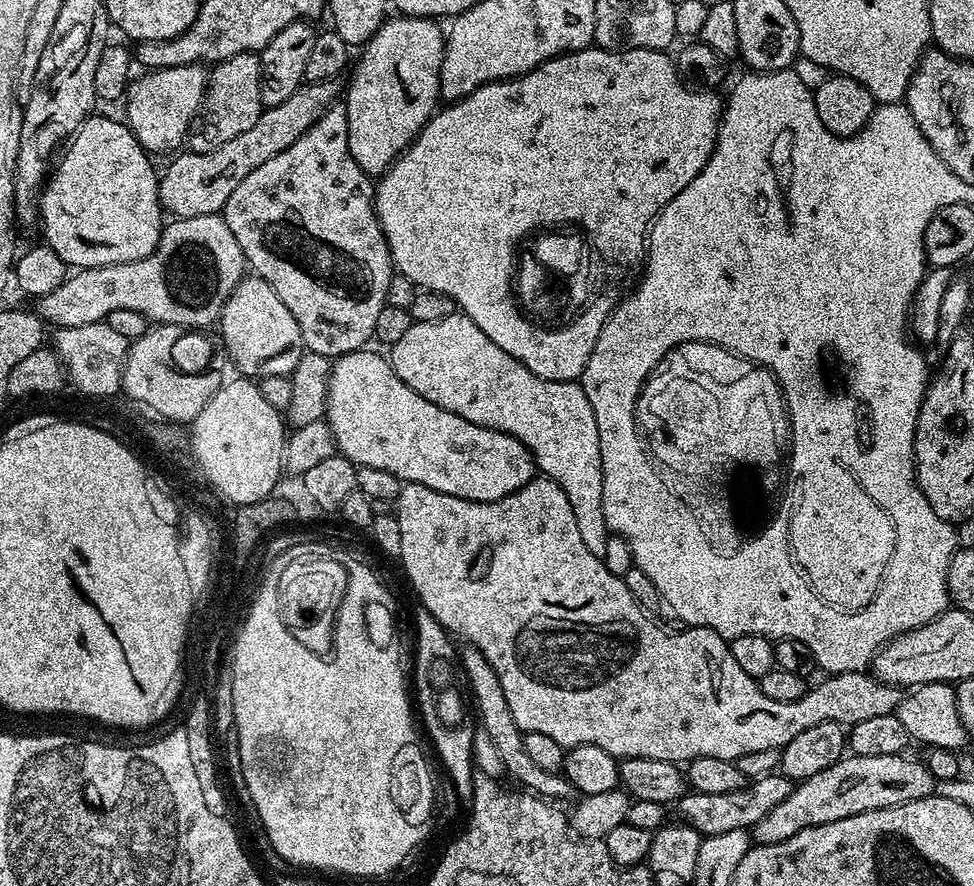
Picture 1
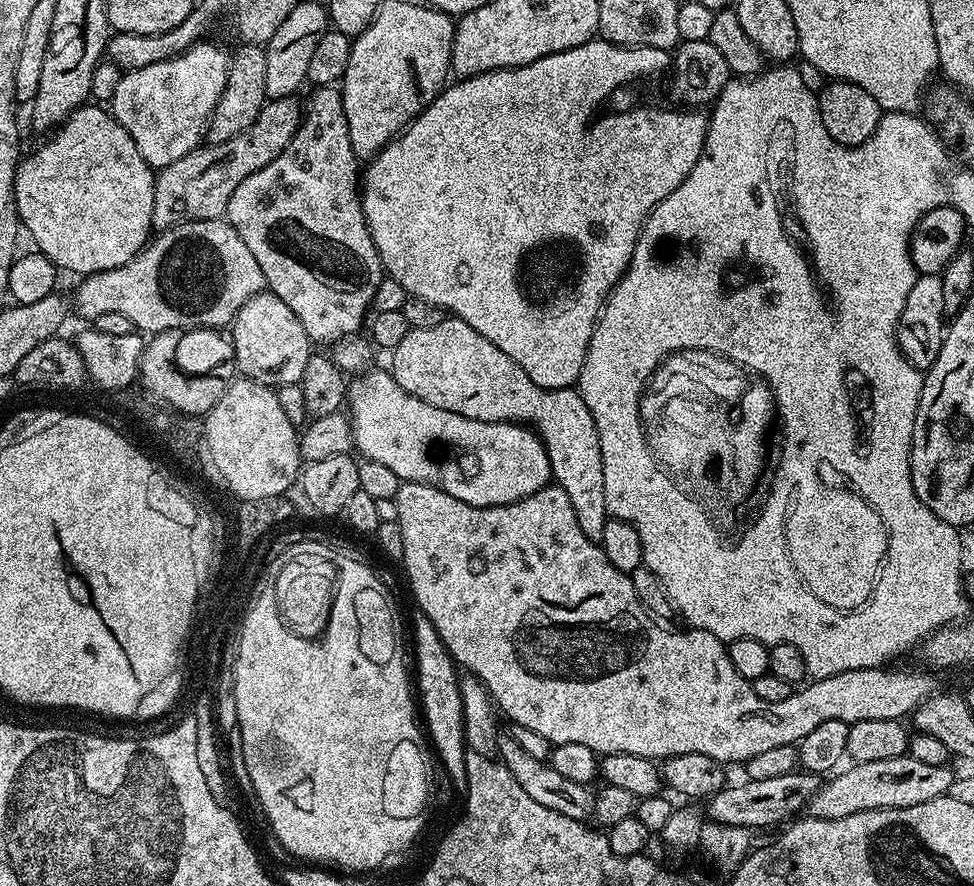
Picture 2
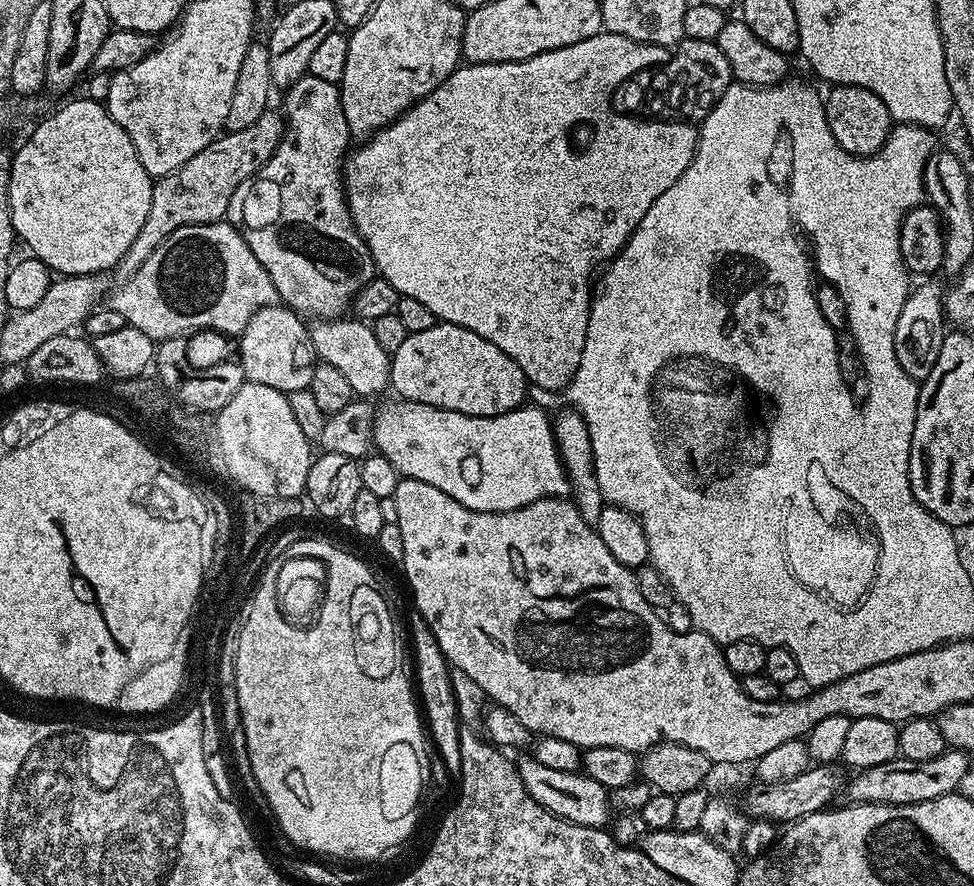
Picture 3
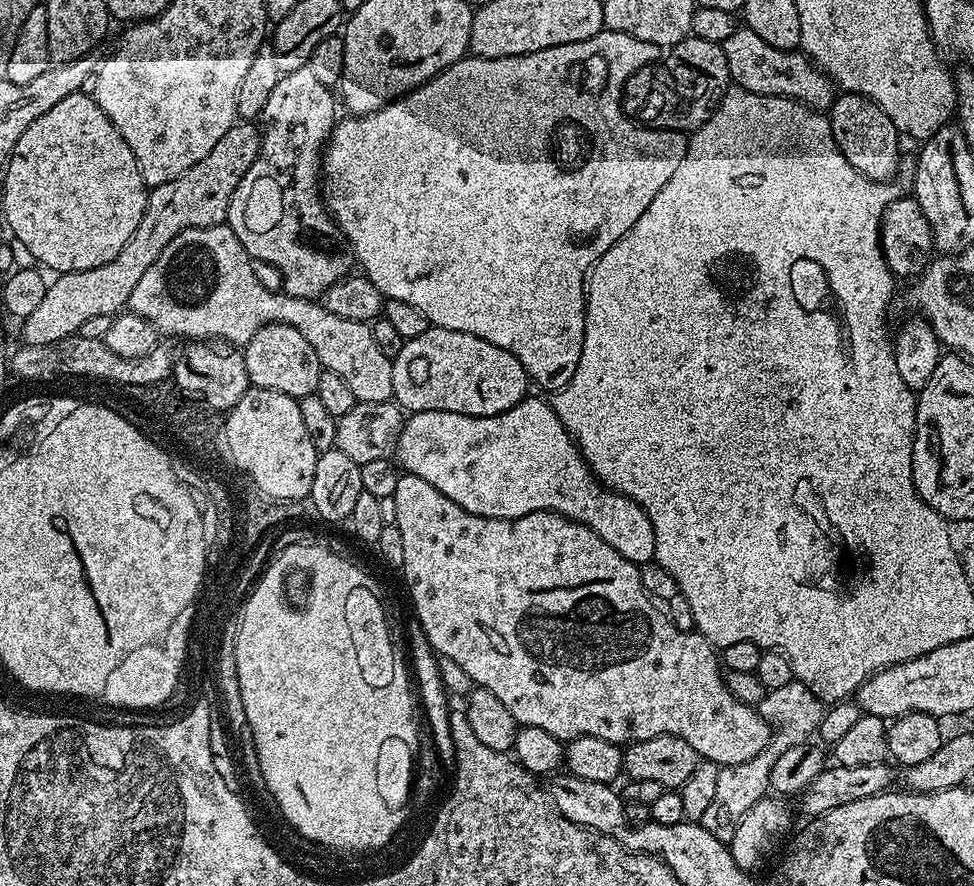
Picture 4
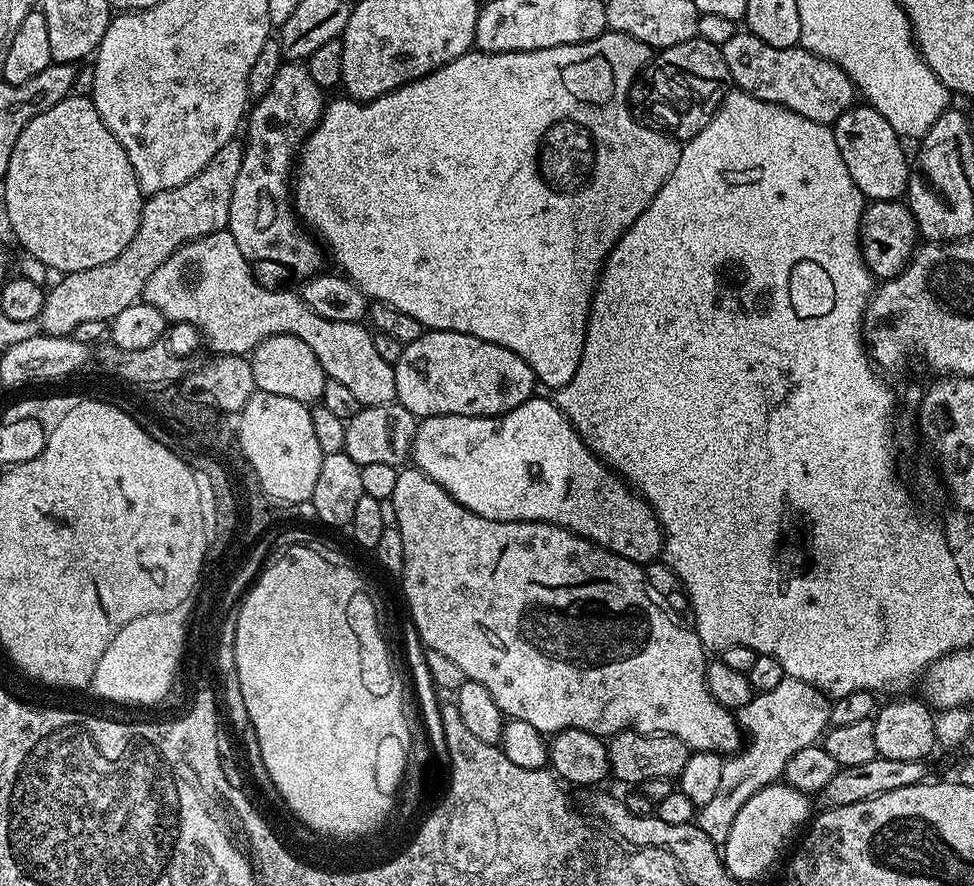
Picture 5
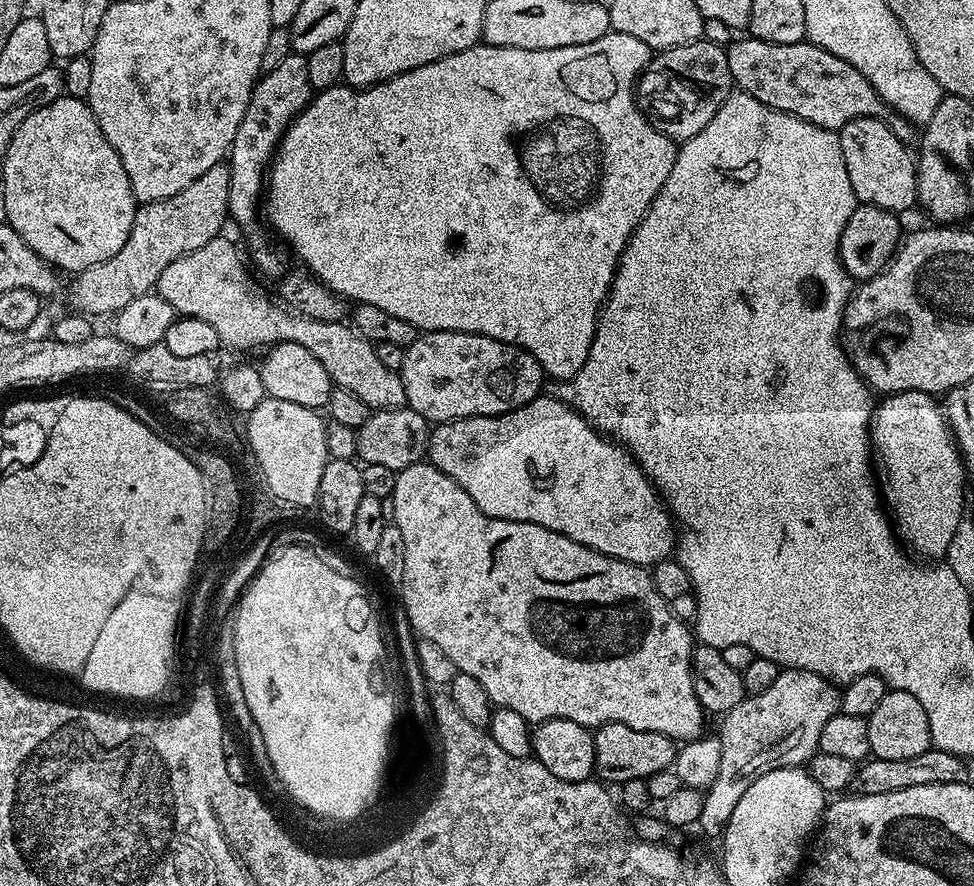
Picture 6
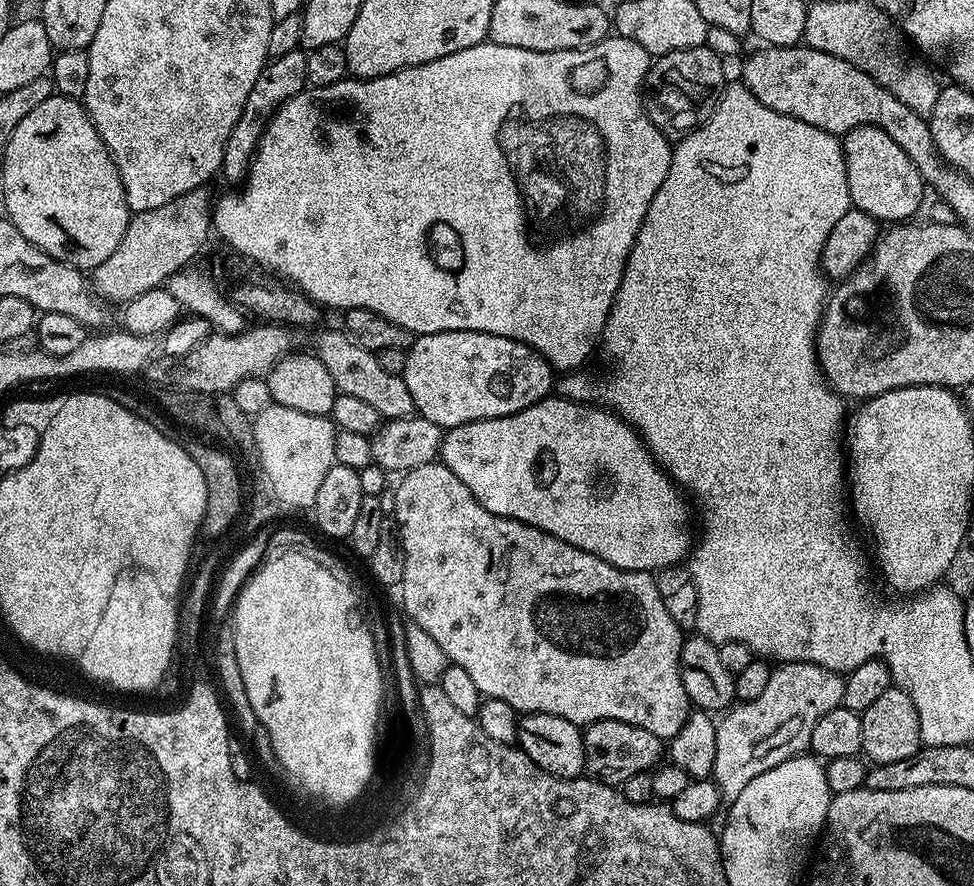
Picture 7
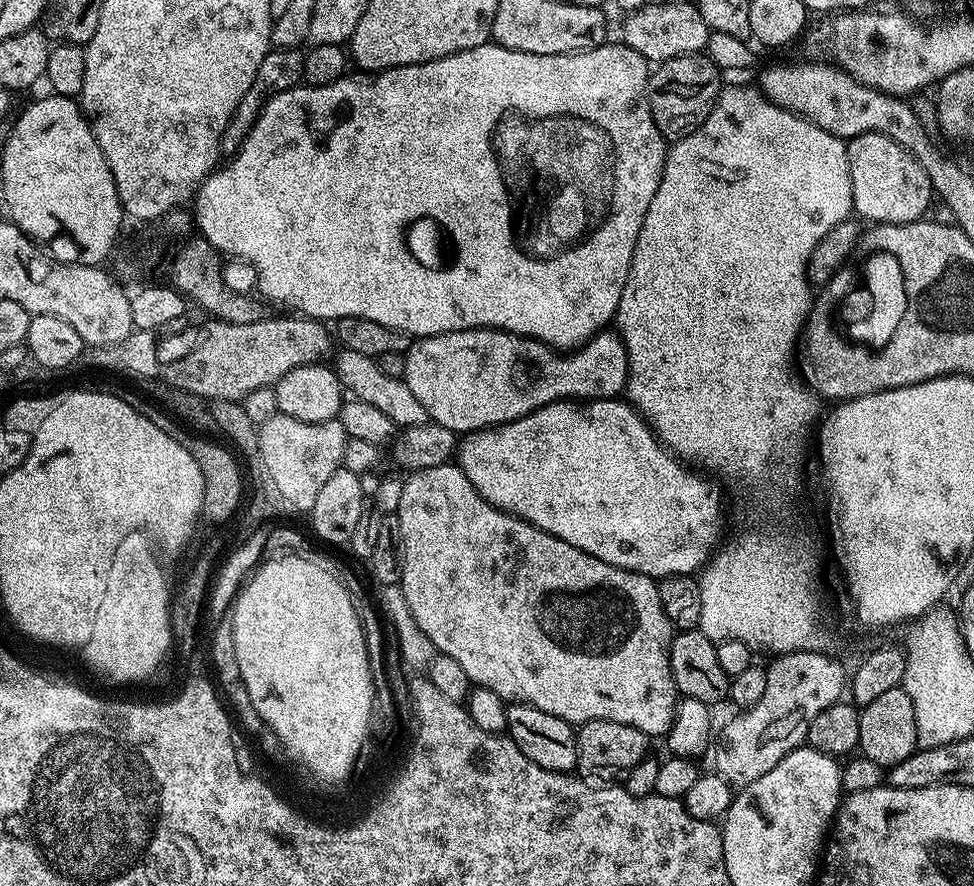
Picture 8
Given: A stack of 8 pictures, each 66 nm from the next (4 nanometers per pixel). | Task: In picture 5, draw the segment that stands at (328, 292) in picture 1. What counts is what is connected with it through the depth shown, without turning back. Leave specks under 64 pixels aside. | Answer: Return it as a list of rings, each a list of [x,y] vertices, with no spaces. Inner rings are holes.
[[[284,62],[281,63],[278,74],[274,74],[274,82],[270,86],[270,90],[266,90],[264,96],[259,97],[251,105],[250,111],[246,116],[246,132],[248,128],[248,137],[243,137],[242,143],[244,146],[244,157],[242,158],[242,170],[238,170],[238,178],[234,178],[234,198],[230,198],[230,218],[226,231],[234,238],[234,242],[238,242],[238,250],[242,250],[242,254],[250,262],[256,260],[273,260],[276,264],[281,264],[284,268],[289,268],[292,272],[297,272],[300,278],[315,276],[325,267],[324,256],[321,245],[318,243],[317,237],[298,219],[293,201],[290,199],[290,181],[294,176],[294,165],[298,160],[298,153],[303,145],[305,136],[315,128],[321,116],[324,115],[324,105],[326,103],[325,93],[318,86],[318,82],[314,82],[314,78],[310,78],[310,70],[307,63],[304,62]]]

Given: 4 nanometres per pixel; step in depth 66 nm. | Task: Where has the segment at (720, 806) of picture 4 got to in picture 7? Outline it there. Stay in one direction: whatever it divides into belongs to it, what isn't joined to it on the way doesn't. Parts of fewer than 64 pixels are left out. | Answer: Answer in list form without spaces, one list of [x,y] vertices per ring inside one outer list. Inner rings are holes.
[[[810,662],[781,663],[773,667],[770,682],[758,694],[758,698],[745,700],[727,709],[719,717],[716,725],[718,750],[714,754],[714,770],[712,776],[720,787],[720,795],[725,801],[731,802],[746,790],[746,785],[754,782],[758,774],[766,774],[766,770],[774,770],[791,756],[801,755],[811,745],[814,726],[822,714],[830,714],[830,710],[841,707],[844,703],[844,676],[832,672]]]

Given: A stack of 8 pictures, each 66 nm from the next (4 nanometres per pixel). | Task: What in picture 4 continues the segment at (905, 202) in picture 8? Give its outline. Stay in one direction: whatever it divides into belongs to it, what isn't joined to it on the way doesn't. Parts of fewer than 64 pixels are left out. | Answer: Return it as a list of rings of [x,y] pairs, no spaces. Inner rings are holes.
[[[844,92],[837,95],[826,115],[830,122],[830,130],[834,134],[834,142],[838,142],[838,150],[866,178],[888,182],[893,179],[896,167],[900,164],[900,143],[902,137],[897,132],[894,122],[886,118],[882,109],[870,98],[860,96],[856,92]]]

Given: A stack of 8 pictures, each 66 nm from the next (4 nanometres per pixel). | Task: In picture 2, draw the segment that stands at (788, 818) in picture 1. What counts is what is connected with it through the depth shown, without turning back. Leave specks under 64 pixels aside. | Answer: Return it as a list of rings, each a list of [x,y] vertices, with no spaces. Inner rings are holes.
[[[907,754],[890,758],[886,762],[852,764],[846,768],[828,778],[833,780],[825,779],[821,783],[819,790],[812,795],[812,801],[806,805],[808,816],[846,818],[850,814],[875,808],[918,806],[922,802],[930,802],[939,796],[948,795],[950,786],[954,782],[954,775],[952,776],[948,764],[930,766],[926,762],[917,762],[913,756]]]

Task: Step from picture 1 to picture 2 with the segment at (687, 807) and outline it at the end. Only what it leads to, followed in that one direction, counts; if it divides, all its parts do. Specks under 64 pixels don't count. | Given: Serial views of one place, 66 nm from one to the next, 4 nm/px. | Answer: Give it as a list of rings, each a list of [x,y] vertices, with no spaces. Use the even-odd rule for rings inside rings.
[[[797,770],[790,774],[781,774],[779,778],[765,778],[762,782],[745,779],[744,784],[732,784],[707,797],[706,816],[711,823],[742,826],[749,830],[772,828],[782,820],[795,817],[796,811],[803,809],[812,801],[812,795],[819,790],[821,777],[815,772]],[[732,784],[732,785],[731,785]],[[793,815],[793,816],[792,816]],[[787,816],[792,816],[788,817]]]

